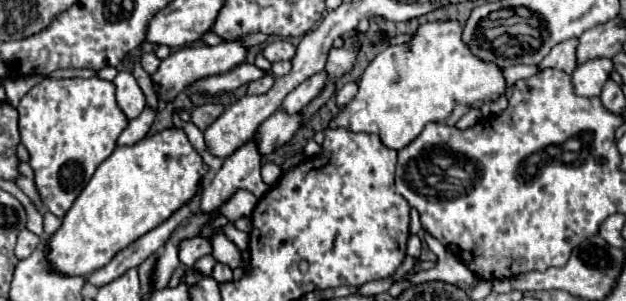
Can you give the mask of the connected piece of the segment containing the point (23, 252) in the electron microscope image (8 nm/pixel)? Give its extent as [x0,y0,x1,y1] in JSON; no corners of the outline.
[16,229,40,259]

